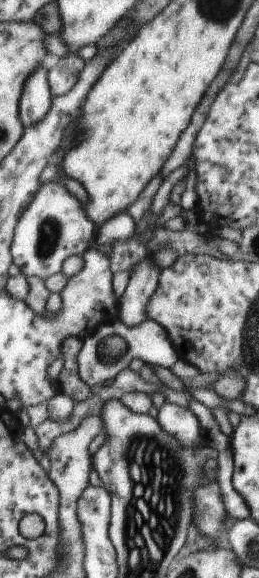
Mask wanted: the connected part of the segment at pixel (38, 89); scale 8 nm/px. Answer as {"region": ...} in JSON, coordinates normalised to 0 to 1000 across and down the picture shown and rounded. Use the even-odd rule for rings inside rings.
{"region":[[[162,112],[112,130],[89,147],[73,178],[73,204],[93,220],[135,216],[174,206],[197,183],[197,161],[185,144],[185,121]]]}

